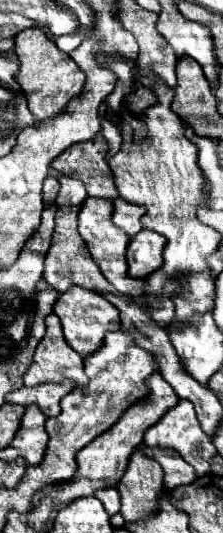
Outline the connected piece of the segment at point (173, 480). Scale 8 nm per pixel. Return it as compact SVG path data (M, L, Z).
M144 447L144 453L154 457L162 469L164 469L164 487L168 491L180 487L180 485L188 485L190 481L196 481L196 473L194 467L188 465L186 461L182 461L182 457L178 457L178 453L174 451L166 451L166 449L150 449Z

